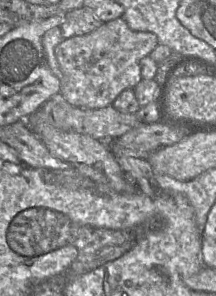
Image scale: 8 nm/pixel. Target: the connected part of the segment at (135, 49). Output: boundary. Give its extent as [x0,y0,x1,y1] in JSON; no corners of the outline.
[56,17,158,109]

